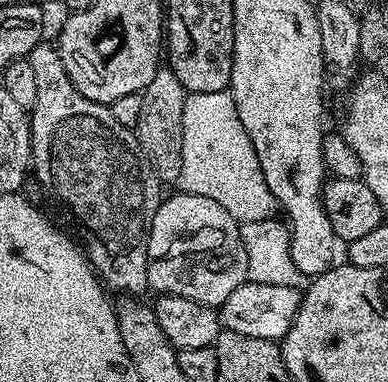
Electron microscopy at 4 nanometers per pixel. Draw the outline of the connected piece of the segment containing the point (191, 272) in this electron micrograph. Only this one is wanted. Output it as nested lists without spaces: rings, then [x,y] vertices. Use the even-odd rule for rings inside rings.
[[[177,191],[174,197],[166,196],[155,211],[155,219],[151,223],[147,275],[149,289],[158,289],[158,294],[170,293],[220,307],[227,295],[231,295],[231,291],[235,291],[235,287],[239,287],[248,278],[247,252],[240,239],[239,222],[227,215],[227,211],[223,211],[223,207],[215,203],[215,199],[184,191]]]

